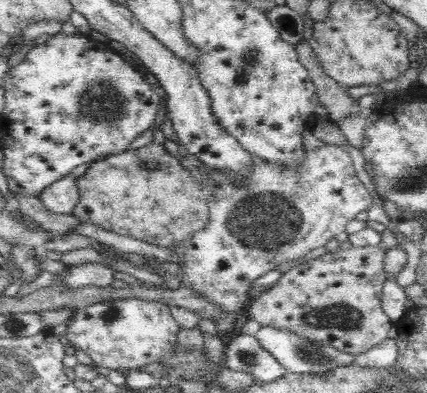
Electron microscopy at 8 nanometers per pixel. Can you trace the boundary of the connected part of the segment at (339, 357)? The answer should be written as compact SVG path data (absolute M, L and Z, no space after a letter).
M262 327L255 335L262 347L280 361L285 374L324 373L352 364L356 355L346 354L334 347L320 347L288 331Z

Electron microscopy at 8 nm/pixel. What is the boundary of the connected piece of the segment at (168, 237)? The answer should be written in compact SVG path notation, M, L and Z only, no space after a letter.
M152 142L138 149L126 149L118 154L92 161L83 175L76 179L79 190L78 204L72 214L83 224L95 224L122 236L132 236L162 248L184 244L192 234L200 232L208 224L208 200L210 189L192 177L182 166L180 159L172 156L162 144Z

